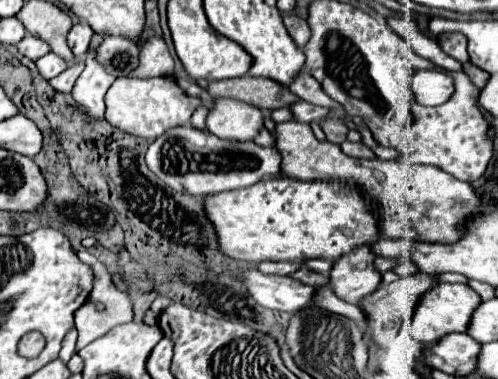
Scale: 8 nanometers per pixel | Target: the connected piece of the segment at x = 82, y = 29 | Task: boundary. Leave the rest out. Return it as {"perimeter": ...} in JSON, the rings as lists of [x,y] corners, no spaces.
{"perimeter":[[[78,22],[70,28],[68,32],[68,44],[70,44],[70,50],[74,52],[76,58],[82,58],[90,46],[90,38],[92,38],[92,28],[86,24],[86,22]]]}

